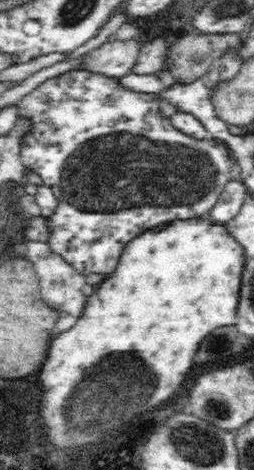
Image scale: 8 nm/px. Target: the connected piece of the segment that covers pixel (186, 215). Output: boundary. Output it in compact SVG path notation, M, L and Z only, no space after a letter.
M81 68L69 70L40 83L38 88L26 94L16 105L18 121L28 121L28 129L21 135L19 145L23 165L40 175L44 185L50 187L59 200L57 211L46 221L50 237L48 245L54 253L61 255L65 261L77 268L77 271L84 276L90 273L113 273L125 245L129 241L133 241L135 237L143 235L145 231L151 231L151 229L165 225L165 223L171 224L175 221L205 218L209 210L216 204L221 192L225 189L225 185L231 180L229 173L231 173L233 161L229 148L219 140L200 140L183 133L172 124L170 117L161 115L160 103L161 99L158 94L137 92L137 90L129 89L128 86L121 84L118 77Z

